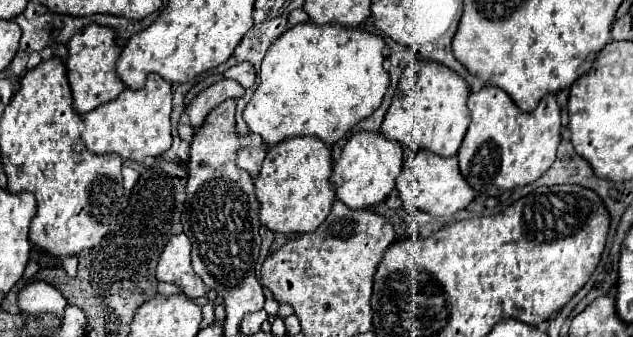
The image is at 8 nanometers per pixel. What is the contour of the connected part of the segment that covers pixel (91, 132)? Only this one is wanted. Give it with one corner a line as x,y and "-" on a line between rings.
150,74
146,86
140,90
124,90
116,100
98,106
82,116
82,140
92,154
118,154
120,158
142,162
148,156
160,156
172,146
170,134
172,86
158,74

